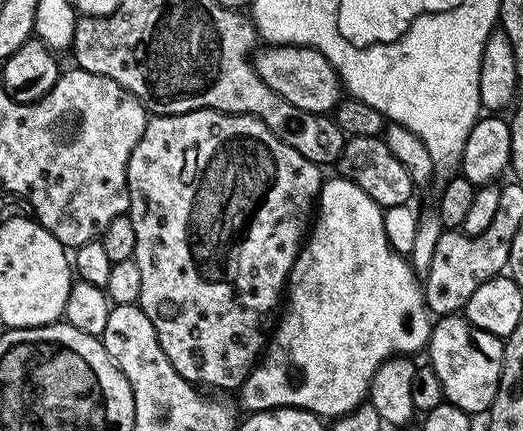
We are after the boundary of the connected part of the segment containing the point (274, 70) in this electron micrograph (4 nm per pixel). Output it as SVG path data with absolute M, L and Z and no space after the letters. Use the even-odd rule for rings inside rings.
M266 45L253 56L252 62L256 73L272 89L272 93L280 93L284 101L292 101L296 109L304 109L308 113L330 115L343 98L344 88L336 69L320 53L311 47L295 47L293 45Z

